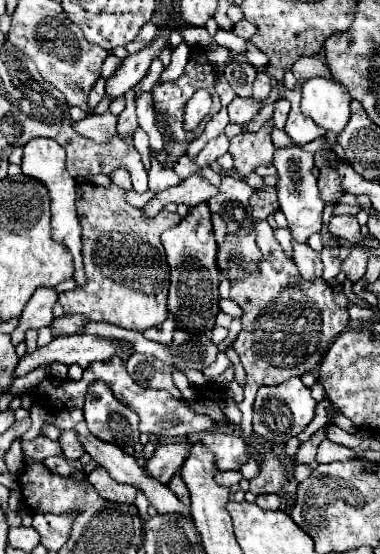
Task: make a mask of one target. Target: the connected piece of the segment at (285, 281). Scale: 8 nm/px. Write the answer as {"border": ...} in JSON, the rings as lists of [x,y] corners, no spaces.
{"border":[[[266,221],[256,225],[256,243],[264,253],[258,277],[244,277],[232,283],[230,299],[244,309],[242,331],[236,339],[236,353],[246,369],[248,383],[244,401],[238,405],[242,413],[240,433],[246,443],[252,435],[252,403],[258,387],[280,385],[290,377],[300,377],[312,371],[332,345],[332,341],[348,329],[348,311],[340,309],[332,299],[332,289],[320,281],[304,281],[296,265],[284,255],[274,239],[273,229]]]}

